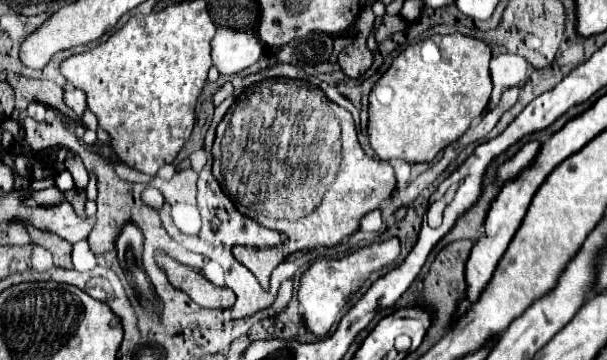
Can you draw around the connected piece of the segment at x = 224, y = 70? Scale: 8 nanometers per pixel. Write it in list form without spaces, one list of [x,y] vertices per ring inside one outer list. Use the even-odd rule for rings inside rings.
[[[217,28],[211,46],[213,64],[221,74],[237,74],[255,64],[263,54],[263,46],[253,32],[237,32],[231,28]]]

